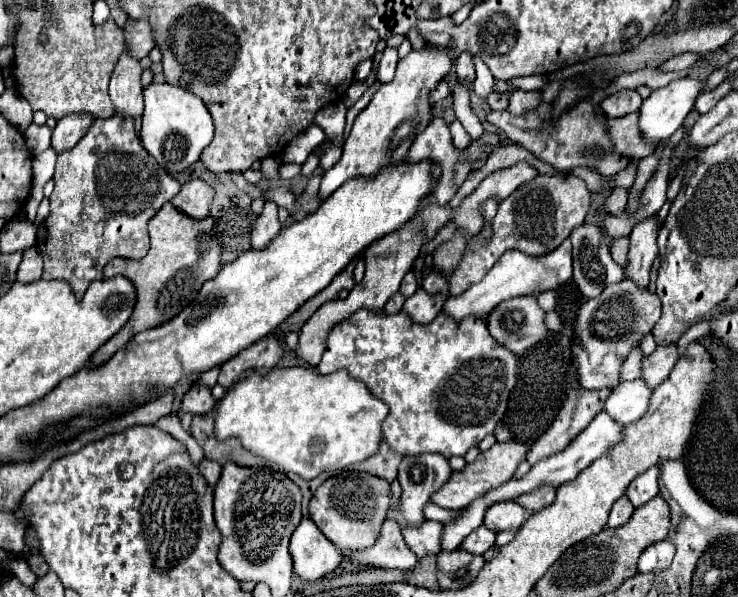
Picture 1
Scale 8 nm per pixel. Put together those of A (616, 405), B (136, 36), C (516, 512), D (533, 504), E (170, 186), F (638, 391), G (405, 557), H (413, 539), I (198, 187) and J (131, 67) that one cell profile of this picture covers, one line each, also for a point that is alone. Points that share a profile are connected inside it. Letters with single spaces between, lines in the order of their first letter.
A F
B
C
D
E
G
H
I
J

